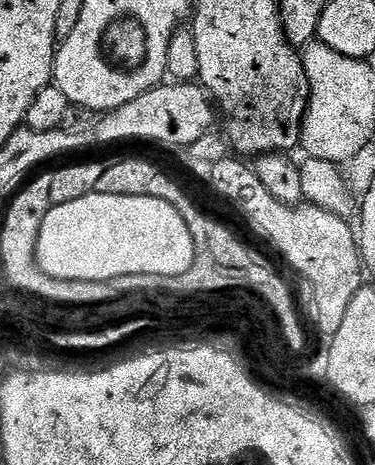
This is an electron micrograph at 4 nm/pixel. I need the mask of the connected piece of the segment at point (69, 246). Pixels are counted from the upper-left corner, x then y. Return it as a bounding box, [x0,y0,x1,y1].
[38,192,194,286]

